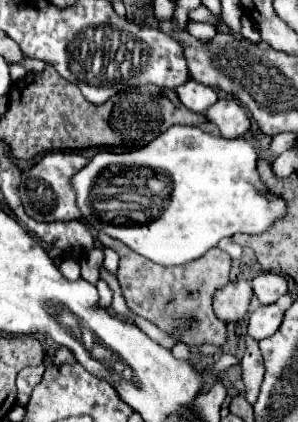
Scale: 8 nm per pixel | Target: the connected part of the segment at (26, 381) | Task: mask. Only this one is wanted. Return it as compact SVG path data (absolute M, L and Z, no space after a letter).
M42 364L34 367L26 367L24 370L20 370L20 374L18 374L16 378L16 399L19 406L26 406L30 399L32 390L41 382L44 372L45 366Z

